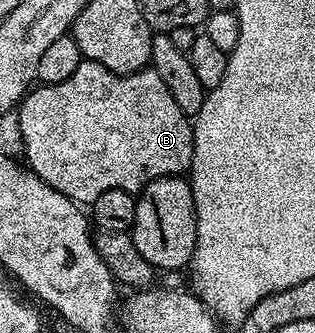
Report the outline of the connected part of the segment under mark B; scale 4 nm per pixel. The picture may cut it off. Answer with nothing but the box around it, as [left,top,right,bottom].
[16,61,194,204]

